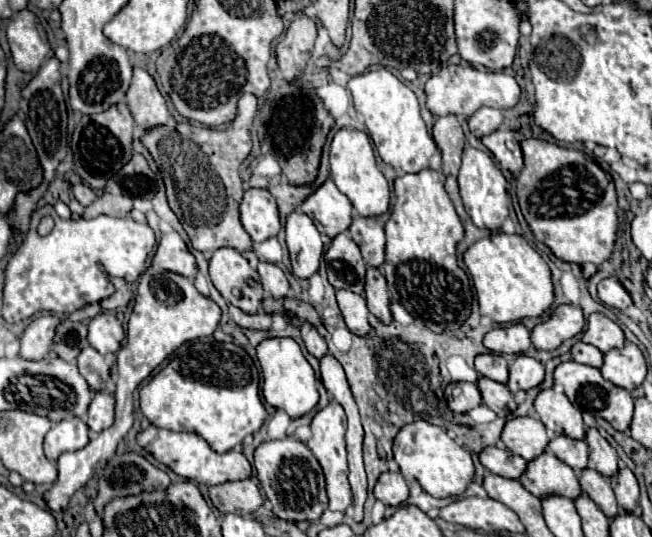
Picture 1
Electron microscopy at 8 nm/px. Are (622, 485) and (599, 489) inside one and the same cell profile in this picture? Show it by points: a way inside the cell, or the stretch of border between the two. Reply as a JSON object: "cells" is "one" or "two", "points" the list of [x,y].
{"cells":"two","points":[[609,478],[613,492],[616,496],[617,504],[620,506],[621,510]]}

